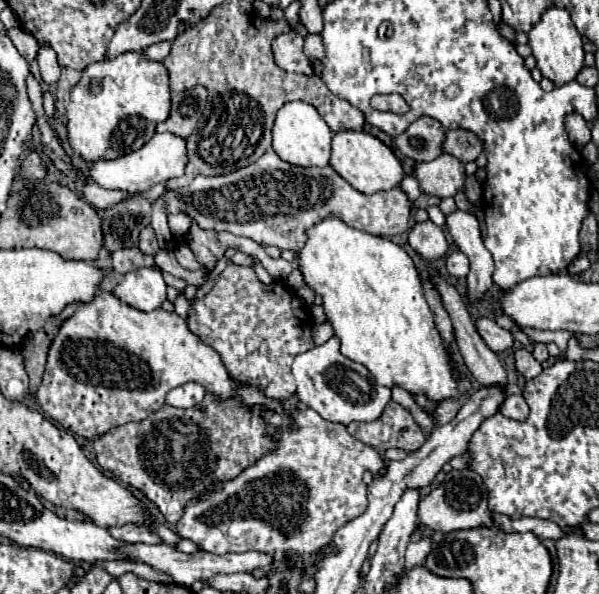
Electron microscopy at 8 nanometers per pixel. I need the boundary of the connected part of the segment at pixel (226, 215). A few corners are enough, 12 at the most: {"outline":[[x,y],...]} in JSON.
{"outline":[[268,149],[220,177],[166,191],[202,229],[300,251],[334,215],[404,233],[400,187],[364,195],[330,165]]}

